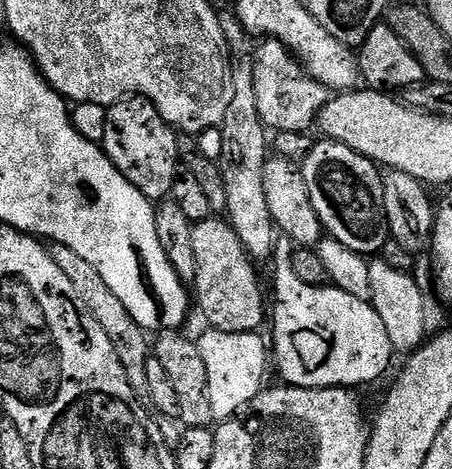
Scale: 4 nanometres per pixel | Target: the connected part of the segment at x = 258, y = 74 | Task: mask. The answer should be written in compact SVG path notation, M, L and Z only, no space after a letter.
M265 39L255 48L254 58L254 97L258 100L258 117L262 117L265 128L275 133L307 132L308 126L320 118L320 111L330 98L327 87L323 87L303 63L287 51L276 39Z

